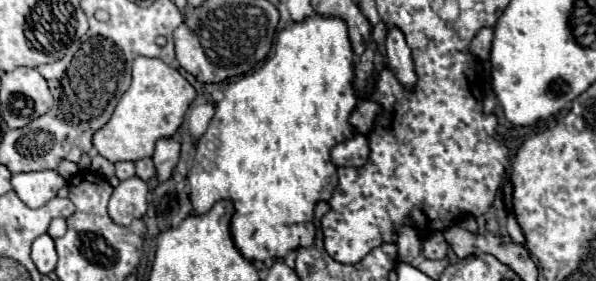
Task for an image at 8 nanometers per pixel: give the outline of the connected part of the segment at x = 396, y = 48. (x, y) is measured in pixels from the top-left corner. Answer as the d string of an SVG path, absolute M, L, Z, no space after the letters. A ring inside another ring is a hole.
M395 26L387 28L385 56L387 56L387 64L395 70L397 78L403 82L403 86L411 88L415 84L415 70L413 70L413 62L411 62L411 50L405 44L403 32Z

